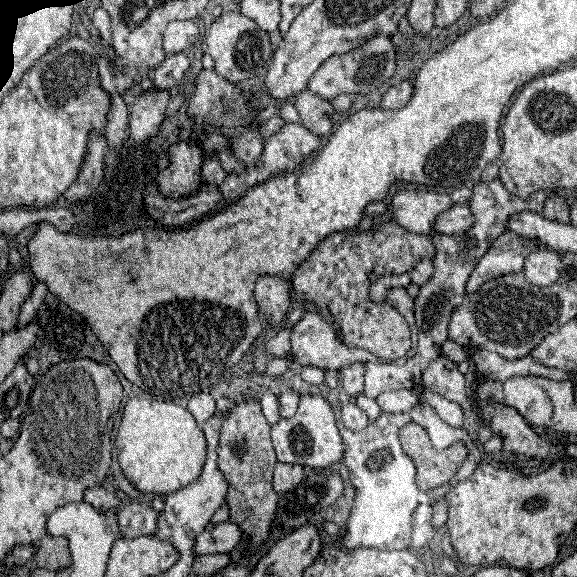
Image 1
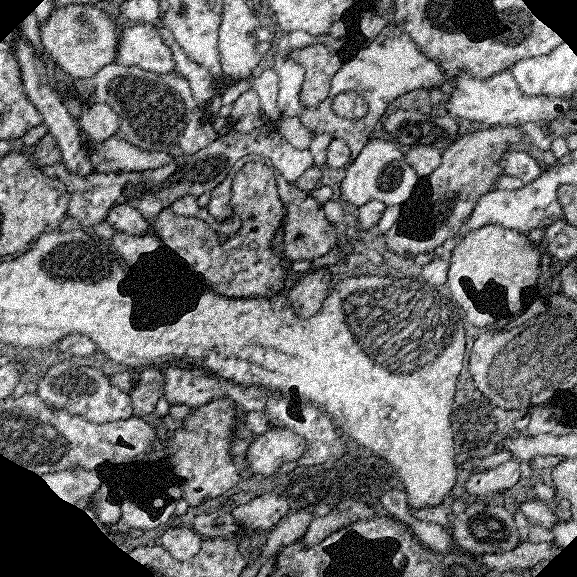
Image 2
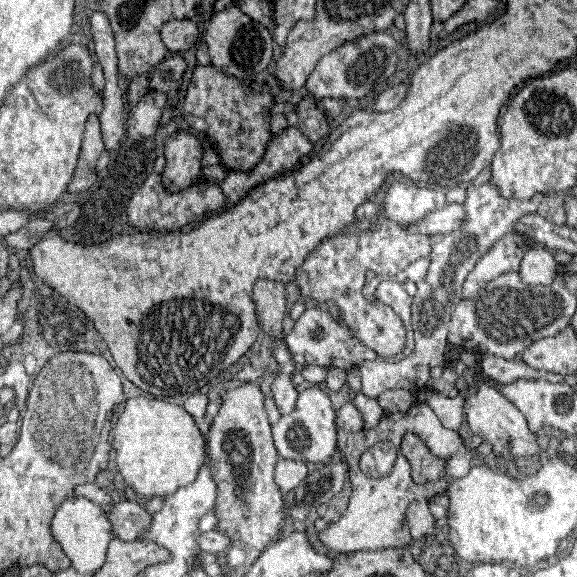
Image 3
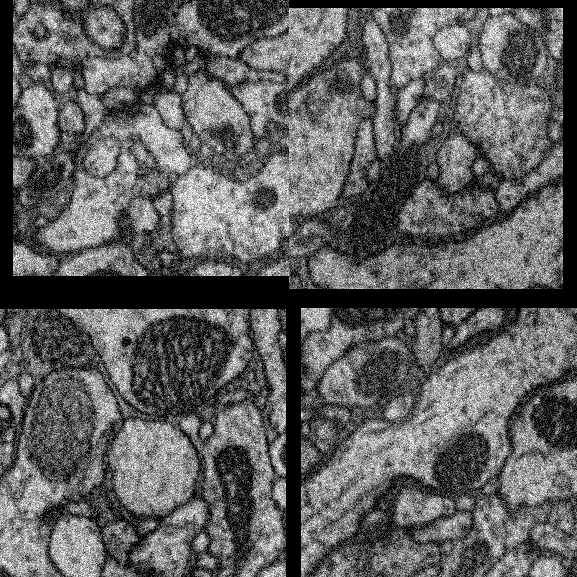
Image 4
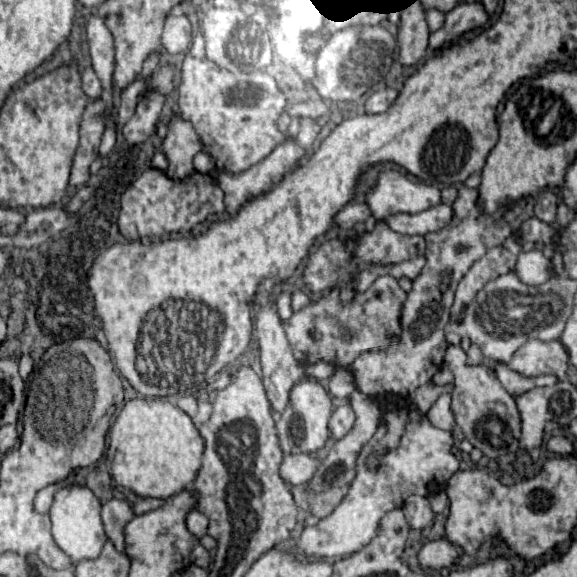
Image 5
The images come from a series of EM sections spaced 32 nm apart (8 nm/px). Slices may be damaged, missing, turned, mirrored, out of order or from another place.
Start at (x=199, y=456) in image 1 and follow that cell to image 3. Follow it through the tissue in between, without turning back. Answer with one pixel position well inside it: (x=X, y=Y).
(x=158, y=449)

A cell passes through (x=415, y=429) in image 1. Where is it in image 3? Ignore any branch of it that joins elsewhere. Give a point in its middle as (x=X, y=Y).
(x=425, y=467)

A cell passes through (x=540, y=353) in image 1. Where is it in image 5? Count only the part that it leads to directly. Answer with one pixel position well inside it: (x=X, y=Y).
(x=536, y=358)

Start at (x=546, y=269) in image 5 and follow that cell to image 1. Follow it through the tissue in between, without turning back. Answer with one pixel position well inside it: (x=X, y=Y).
(x=544, y=266)

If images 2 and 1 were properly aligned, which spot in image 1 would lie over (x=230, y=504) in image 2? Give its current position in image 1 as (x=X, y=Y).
(x=174, y=97)

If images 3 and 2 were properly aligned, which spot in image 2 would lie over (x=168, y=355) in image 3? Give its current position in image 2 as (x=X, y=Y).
(x=420, y=329)

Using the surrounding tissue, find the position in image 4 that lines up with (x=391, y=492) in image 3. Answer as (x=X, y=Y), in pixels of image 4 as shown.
(x=115, y=191)

